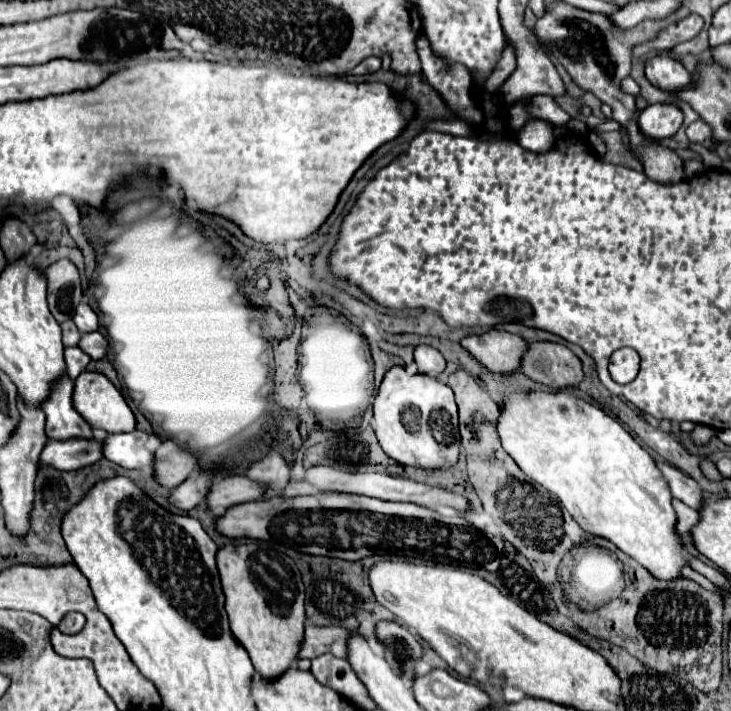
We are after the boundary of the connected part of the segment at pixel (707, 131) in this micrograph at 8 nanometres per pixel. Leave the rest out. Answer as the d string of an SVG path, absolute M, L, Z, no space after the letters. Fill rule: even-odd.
M697 120L693 122L689 128L687 128L687 138L695 144L703 144L705 148L715 148L715 138L713 138L713 130L709 128L709 124L705 124L703 120Z

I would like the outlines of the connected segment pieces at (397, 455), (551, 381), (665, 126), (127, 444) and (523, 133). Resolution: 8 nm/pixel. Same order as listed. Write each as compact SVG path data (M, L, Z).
M393 366L381 382L373 402L373 430L383 452L403 466L421 470L447 470L459 460L459 426L457 406L449 386L433 376L409 376L403 368Z
M551 342L529 344L521 362L521 372L551 390L575 388L585 378L581 360L567 346Z
M649 104L639 116L639 130L649 140L665 140L681 128L683 114L671 104Z
M145 432L107 434L103 440L103 456L123 468L143 468L153 464L153 454L145 450Z
M527 120L525 126L517 132L517 142L525 148L525 150L531 150L531 152L543 152L543 150L549 150L555 142L555 136L553 136L553 126L549 122L543 122L543 120Z

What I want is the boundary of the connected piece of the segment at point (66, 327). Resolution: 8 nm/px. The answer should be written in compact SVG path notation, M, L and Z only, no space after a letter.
M67 320L65 324L61 324L61 330L63 330L63 346L65 346L65 348L77 346L77 342L81 340L81 332L79 332L77 326L73 324L73 320Z

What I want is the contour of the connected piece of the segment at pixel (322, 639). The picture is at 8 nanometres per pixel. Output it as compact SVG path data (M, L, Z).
M305 626L305 640L299 652L299 658L315 658L321 654L333 654L347 660L347 636L351 632L337 626Z

